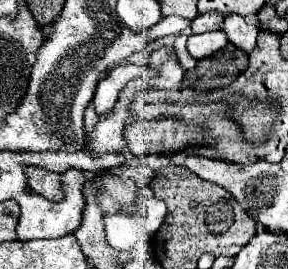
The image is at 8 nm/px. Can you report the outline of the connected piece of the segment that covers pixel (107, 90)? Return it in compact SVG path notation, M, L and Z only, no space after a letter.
M126 63L126 65L120 65L116 69L112 69L104 79L100 79L98 87L96 87L96 93L94 93L94 111L98 115L106 115L108 111L112 111L112 107L116 105L118 101L118 95L120 91L126 87L126 83L130 79L136 79L136 77L142 77L142 75L150 75L150 69L146 65L134 65L134 63Z

